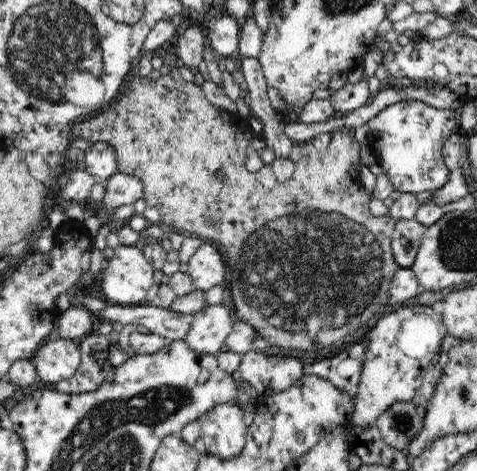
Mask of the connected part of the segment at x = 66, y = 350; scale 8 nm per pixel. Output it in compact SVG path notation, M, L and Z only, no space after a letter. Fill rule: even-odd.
M58 338L45 342L32 357L38 377L47 383L69 379L80 366L78 341Z

